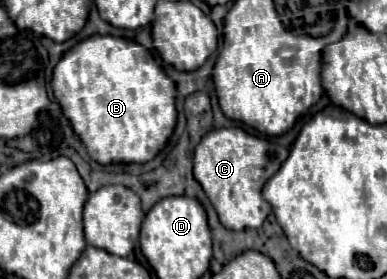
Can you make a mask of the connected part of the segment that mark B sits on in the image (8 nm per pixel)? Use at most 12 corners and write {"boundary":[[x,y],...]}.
{"boundary":[[90,36],[52,88],[98,164],[146,164],[176,86],[134,40]]}

